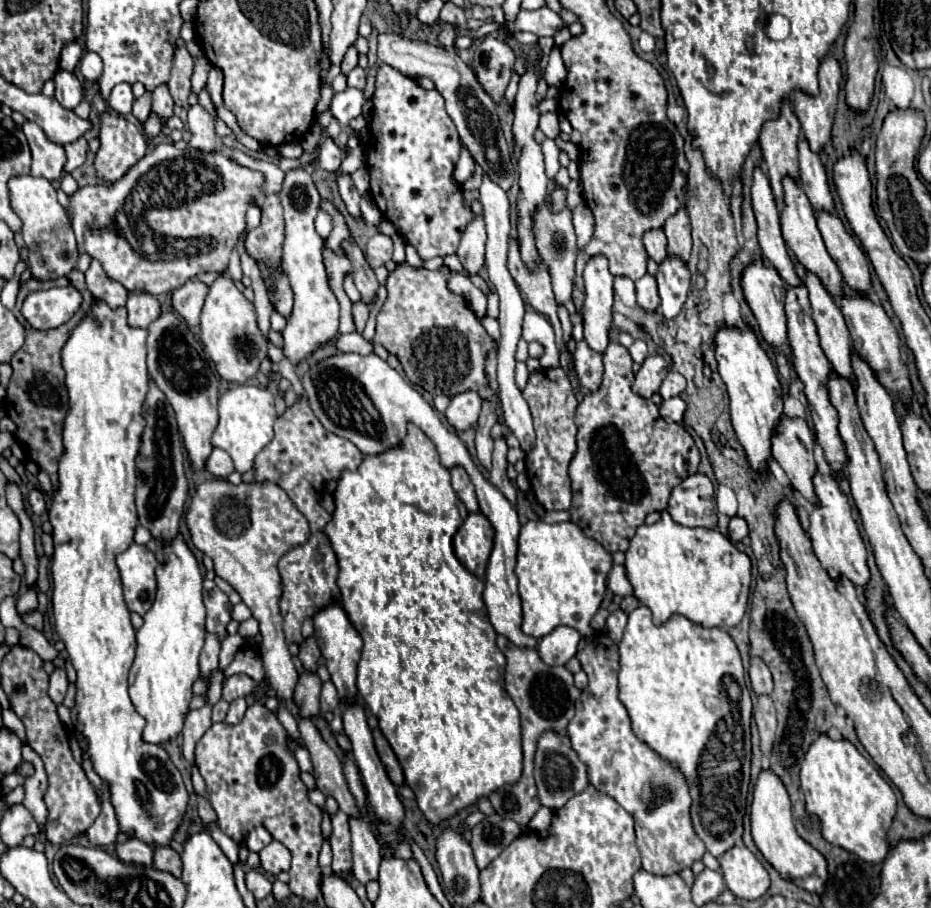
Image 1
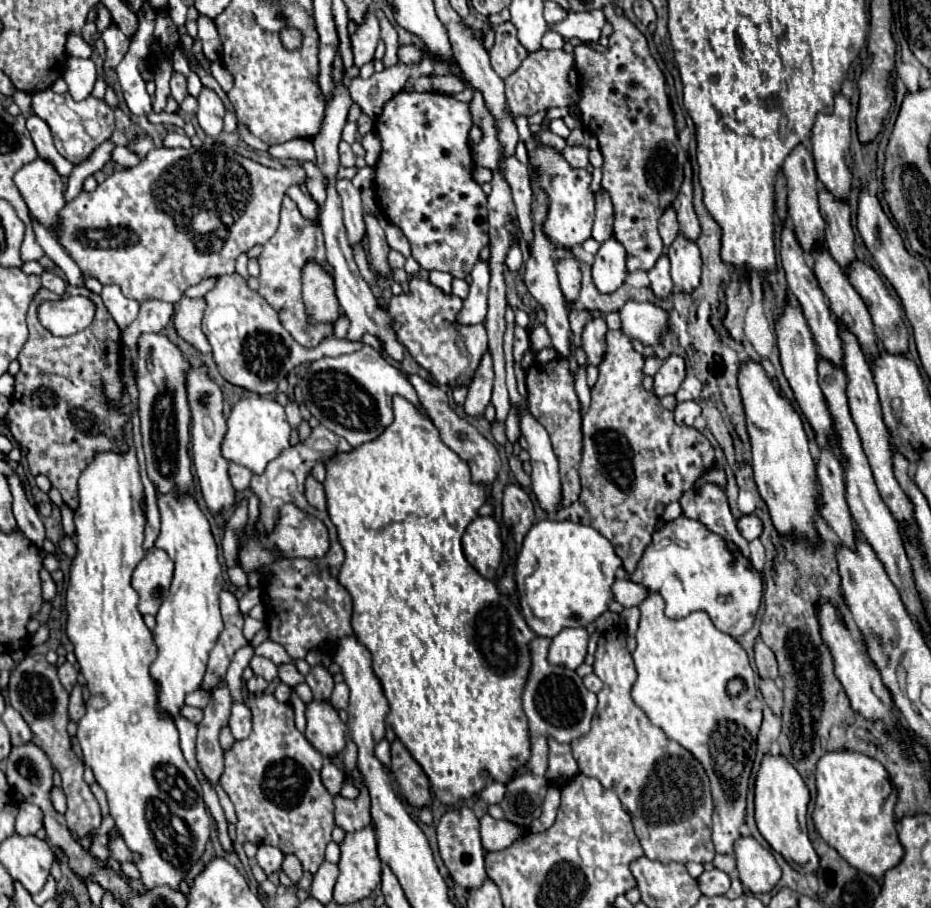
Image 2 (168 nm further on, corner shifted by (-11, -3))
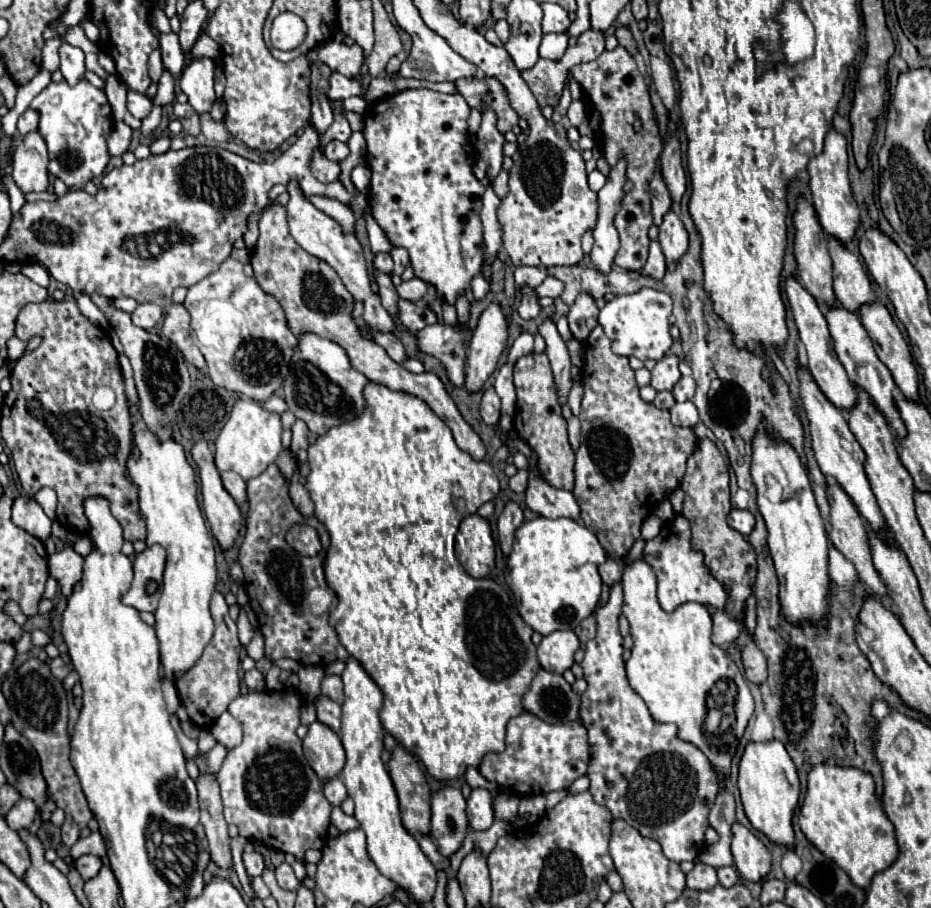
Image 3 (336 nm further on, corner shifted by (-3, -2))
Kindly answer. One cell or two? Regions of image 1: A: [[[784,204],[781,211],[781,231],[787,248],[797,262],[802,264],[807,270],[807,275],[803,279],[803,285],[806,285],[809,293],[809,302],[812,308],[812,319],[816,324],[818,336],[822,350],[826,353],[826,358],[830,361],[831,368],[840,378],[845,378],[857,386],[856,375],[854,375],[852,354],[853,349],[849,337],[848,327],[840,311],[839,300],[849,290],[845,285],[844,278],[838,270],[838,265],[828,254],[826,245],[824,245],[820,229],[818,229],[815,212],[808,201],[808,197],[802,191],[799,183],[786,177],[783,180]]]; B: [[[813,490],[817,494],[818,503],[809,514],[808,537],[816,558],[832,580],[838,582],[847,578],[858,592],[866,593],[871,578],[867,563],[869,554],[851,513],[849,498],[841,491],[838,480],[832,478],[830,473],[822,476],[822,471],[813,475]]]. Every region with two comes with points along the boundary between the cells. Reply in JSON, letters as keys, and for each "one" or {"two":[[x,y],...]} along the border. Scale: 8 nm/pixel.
{"A":{"two":[[807,273],[813,273],[827,293],[838,303]]},"B":"one"}

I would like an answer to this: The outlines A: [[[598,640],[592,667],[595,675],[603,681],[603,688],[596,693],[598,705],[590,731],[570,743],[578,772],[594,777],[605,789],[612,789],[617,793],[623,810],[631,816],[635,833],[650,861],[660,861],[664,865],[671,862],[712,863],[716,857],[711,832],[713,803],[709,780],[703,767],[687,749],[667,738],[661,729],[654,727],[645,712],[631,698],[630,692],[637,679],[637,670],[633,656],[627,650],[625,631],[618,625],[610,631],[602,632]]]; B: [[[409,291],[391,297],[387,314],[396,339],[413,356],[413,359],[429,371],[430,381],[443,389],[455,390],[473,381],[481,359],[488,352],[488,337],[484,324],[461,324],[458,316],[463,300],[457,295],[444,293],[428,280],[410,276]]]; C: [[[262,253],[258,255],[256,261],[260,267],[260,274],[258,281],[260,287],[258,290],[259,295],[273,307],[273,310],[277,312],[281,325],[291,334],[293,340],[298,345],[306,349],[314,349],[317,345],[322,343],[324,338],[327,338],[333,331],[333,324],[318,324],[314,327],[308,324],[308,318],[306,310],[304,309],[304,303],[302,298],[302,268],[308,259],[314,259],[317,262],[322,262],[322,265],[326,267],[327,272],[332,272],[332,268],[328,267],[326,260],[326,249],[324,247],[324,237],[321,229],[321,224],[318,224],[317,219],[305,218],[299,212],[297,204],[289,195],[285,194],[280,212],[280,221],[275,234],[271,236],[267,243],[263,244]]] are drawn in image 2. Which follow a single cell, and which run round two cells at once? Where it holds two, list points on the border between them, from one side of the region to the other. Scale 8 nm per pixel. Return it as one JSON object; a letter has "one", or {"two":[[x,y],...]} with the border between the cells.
{"A":"one","B":"one","C":"one"}

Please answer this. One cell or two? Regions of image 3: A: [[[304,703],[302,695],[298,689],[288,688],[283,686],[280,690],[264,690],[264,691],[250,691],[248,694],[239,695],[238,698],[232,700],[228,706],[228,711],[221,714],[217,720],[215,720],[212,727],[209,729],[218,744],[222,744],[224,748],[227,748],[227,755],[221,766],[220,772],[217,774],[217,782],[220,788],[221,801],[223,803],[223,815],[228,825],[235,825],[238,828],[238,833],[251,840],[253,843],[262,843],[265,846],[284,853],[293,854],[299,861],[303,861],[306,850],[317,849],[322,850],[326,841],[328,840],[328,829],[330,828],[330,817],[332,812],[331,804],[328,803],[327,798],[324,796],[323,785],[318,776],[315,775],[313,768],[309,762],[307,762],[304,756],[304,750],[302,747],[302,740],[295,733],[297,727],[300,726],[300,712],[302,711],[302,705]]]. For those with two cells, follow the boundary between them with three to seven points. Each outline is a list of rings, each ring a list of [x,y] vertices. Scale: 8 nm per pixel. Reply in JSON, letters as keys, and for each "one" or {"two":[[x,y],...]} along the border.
{"A":{"two":[[227,711],[241,726],[240,742],[227,751]]}}

